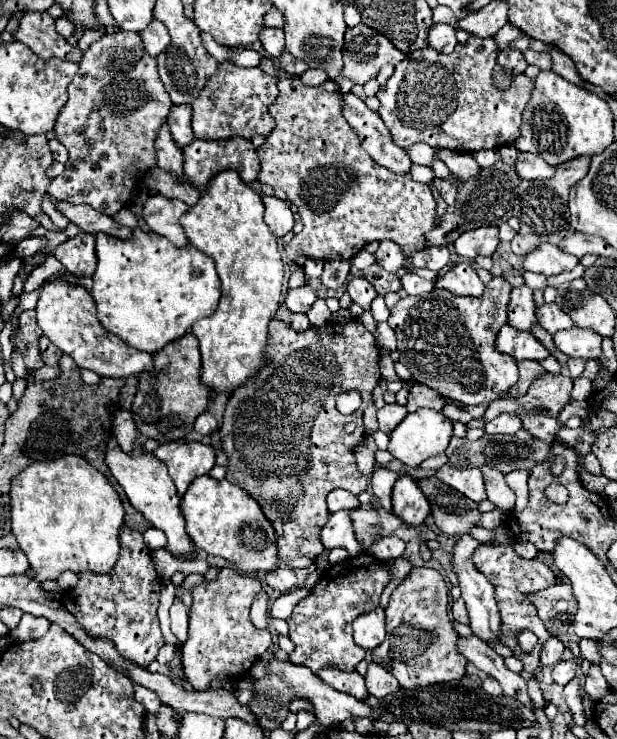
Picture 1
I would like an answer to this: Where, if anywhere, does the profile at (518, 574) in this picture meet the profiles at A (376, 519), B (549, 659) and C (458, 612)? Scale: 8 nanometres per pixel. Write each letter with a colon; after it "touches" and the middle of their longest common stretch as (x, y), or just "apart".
A: apart
B: touches (541, 648)
C: apart

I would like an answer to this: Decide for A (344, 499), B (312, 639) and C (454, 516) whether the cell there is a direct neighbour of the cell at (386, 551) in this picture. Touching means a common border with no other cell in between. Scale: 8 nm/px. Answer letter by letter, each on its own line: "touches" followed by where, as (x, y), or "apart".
A: apart
B: touches (377, 558)
C: apart

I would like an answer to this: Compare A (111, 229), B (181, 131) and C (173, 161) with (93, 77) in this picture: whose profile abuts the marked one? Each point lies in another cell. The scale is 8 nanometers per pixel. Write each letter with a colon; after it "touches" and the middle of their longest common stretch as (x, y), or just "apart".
A: touches (87, 205)
B: touches (168, 113)
C: touches (155, 140)

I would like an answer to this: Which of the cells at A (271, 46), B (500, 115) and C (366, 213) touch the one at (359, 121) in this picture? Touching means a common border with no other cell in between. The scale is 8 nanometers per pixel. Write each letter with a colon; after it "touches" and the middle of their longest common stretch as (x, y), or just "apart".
A: apart
B: touches (389, 132)
C: touches (362, 145)

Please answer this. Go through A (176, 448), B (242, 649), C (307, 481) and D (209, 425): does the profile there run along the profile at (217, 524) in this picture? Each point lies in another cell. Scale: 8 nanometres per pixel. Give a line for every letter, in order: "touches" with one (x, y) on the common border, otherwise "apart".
A: touches (192, 481)
B: touches (243, 572)
C: touches (261, 511)
D: apart

